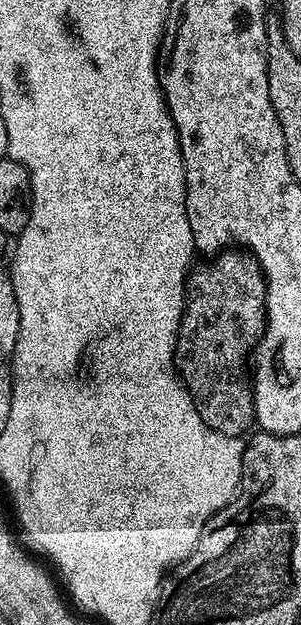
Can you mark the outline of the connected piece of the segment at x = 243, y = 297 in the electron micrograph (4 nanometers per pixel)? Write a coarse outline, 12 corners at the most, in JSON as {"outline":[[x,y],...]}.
{"outline":[[255,256],[187,277],[177,370],[201,421],[255,423],[249,360],[267,327]]}

